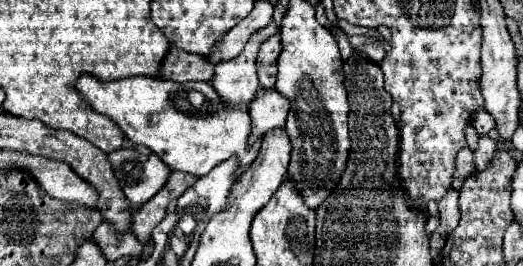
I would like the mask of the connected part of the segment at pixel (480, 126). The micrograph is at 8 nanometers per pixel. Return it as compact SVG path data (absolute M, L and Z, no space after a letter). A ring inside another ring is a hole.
M482 109L482 111L476 111L476 113L474 113L472 125L474 125L474 129L476 129L478 135L486 135L486 133L494 127L494 119L490 117L490 113L486 113L486 111Z

